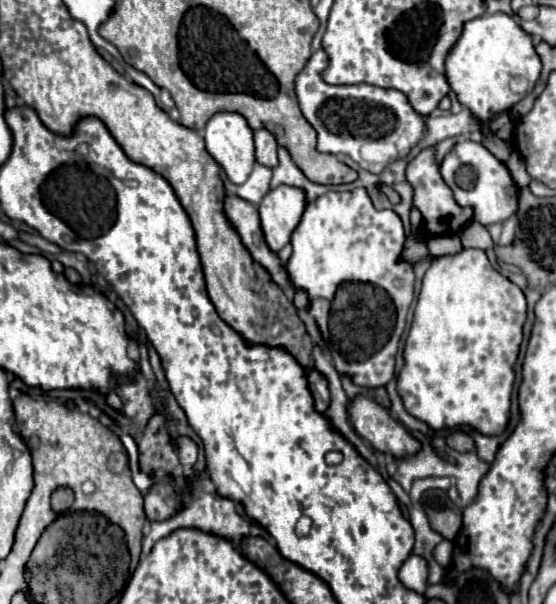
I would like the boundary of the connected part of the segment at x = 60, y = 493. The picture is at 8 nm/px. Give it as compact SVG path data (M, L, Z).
M59 487L53 491L51 495L51 507L55 513L63 513L69 511L73 505L73 491L69 487Z

